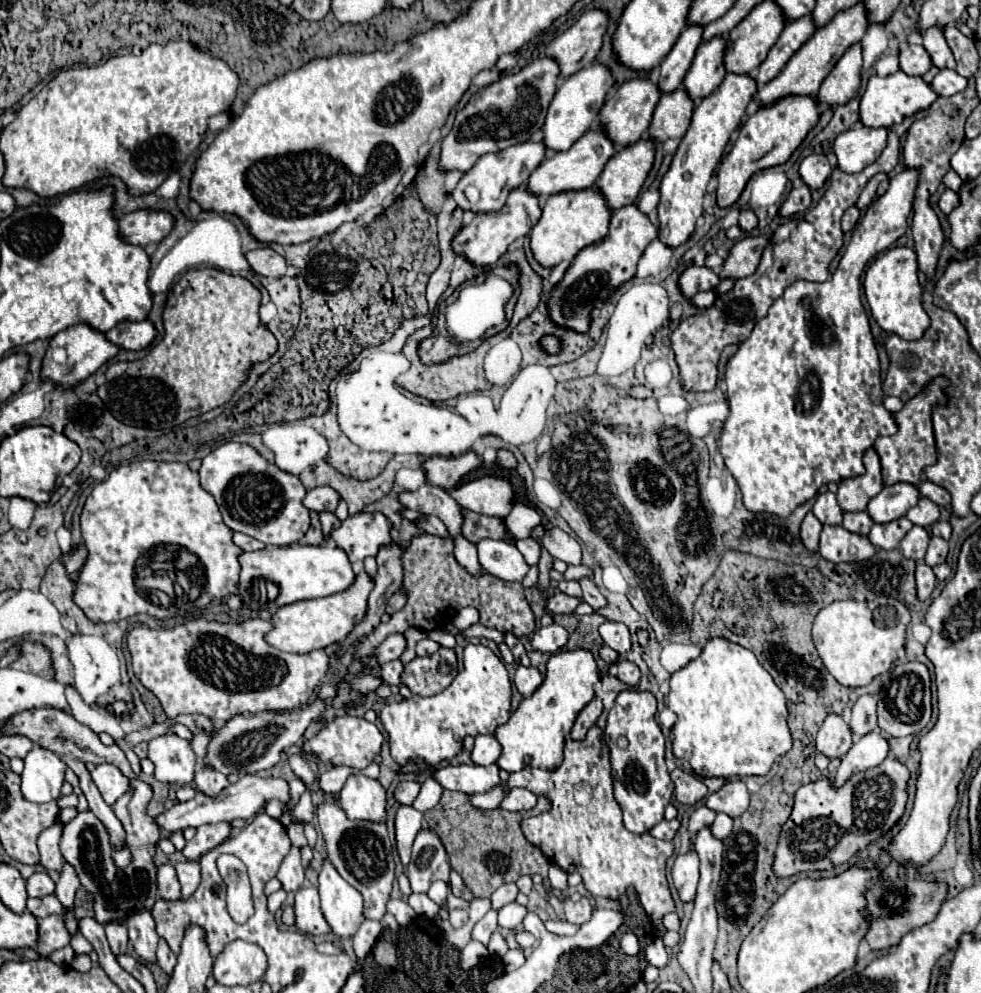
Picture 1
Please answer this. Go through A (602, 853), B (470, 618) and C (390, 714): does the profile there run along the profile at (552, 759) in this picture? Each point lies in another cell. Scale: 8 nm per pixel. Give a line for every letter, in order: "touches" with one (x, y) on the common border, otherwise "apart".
A: touches (541, 767)
B: apart
C: touches (502, 723)

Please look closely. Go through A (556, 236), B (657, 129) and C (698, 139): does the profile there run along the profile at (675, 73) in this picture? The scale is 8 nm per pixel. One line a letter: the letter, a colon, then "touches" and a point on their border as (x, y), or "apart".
A: apart
B: touches (671, 91)
C: apart

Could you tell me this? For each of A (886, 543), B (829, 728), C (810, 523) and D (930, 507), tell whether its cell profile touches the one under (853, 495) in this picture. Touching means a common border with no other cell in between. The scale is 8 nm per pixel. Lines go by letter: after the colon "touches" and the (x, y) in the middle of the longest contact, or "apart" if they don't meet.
A: apart
B: apart
C: apart
D: apart

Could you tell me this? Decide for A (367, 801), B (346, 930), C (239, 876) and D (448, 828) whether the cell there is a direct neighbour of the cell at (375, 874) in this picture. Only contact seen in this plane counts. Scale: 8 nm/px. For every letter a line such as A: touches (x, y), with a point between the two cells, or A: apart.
A: touches (357, 819)
B: touches (348, 883)
C: apart
D: apart

